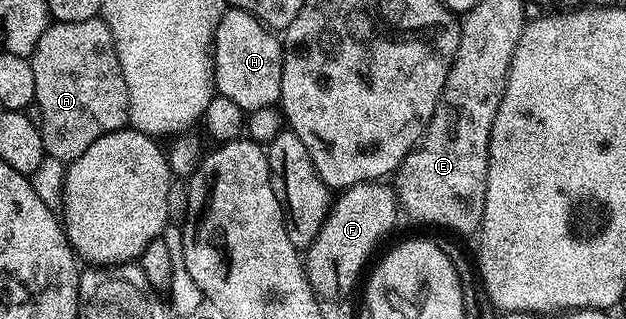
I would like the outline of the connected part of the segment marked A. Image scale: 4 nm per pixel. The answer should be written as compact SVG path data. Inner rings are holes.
M104 19L50 23L38 39L30 59L34 66L34 108L35 111L40 111L38 123L45 156L53 156L65 162L77 160L82 154L86 154L88 147L98 142L98 138L129 127L126 78L118 62L114 38Z

